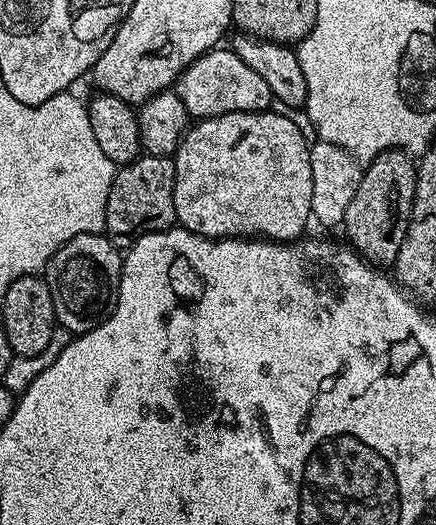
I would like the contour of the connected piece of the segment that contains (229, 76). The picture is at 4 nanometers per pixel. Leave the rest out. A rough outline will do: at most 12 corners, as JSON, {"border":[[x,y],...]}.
{"border":[[225,46],[195,58],[175,91],[193,118],[264,112],[271,86]]}

